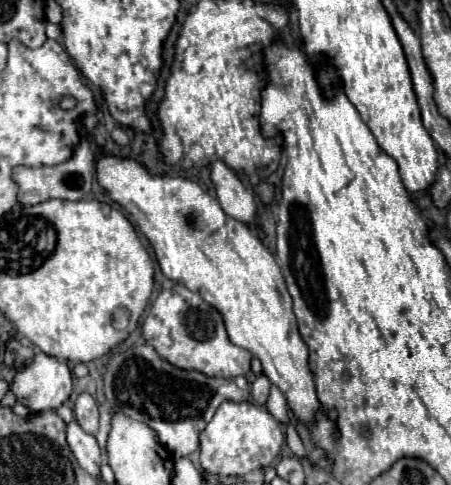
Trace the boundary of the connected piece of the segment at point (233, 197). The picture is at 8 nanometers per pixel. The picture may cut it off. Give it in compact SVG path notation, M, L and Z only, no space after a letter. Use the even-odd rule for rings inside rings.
M216 160L210 164L210 178L216 186L222 210L240 222L250 222L256 214L256 202L254 194L244 188L238 174L222 160Z

